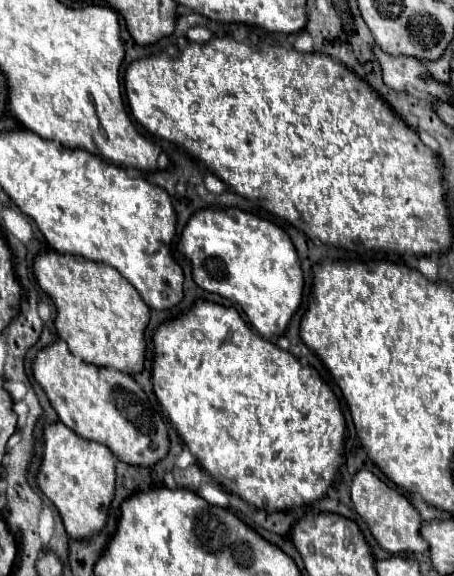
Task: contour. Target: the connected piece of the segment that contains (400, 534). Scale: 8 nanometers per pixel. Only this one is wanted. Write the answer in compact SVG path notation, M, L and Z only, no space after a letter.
M358 470L354 474L352 486L350 486L350 498L354 504L354 512L366 522L370 534L374 536L374 540L378 542L380 548L384 548L390 554L408 554L408 552L424 554L428 550L426 542L422 542L422 538L418 536L420 516L418 516L416 508L404 496L400 496L396 490L386 486L380 478L376 478L372 472Z

